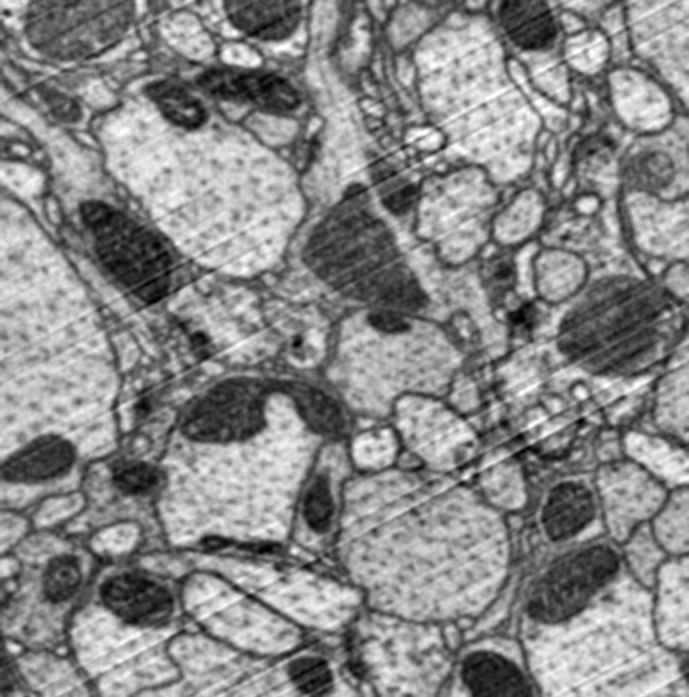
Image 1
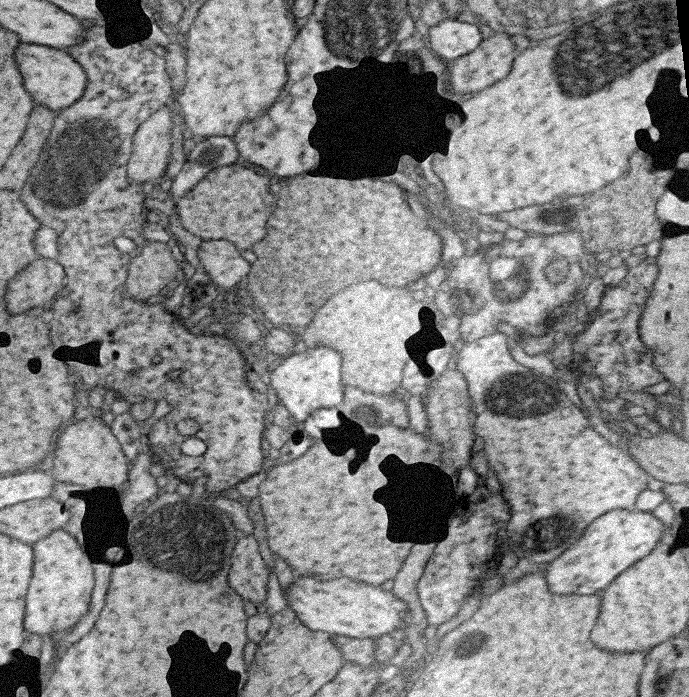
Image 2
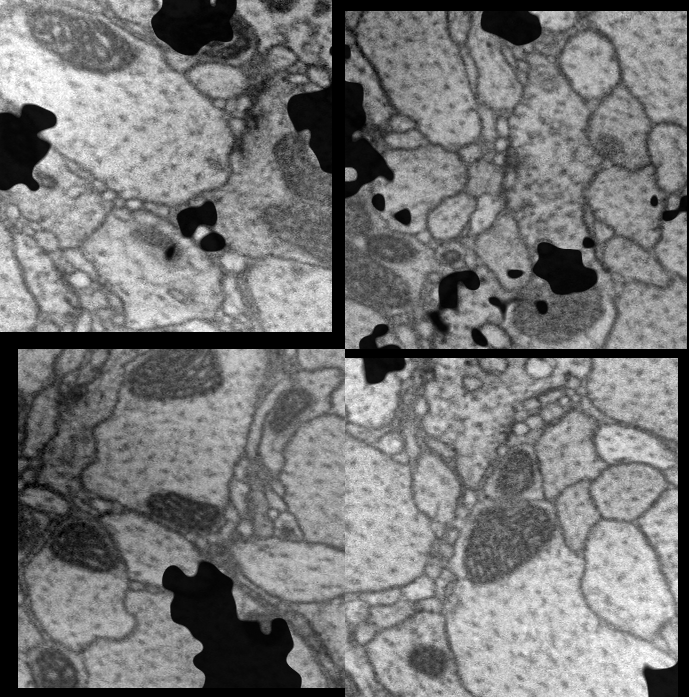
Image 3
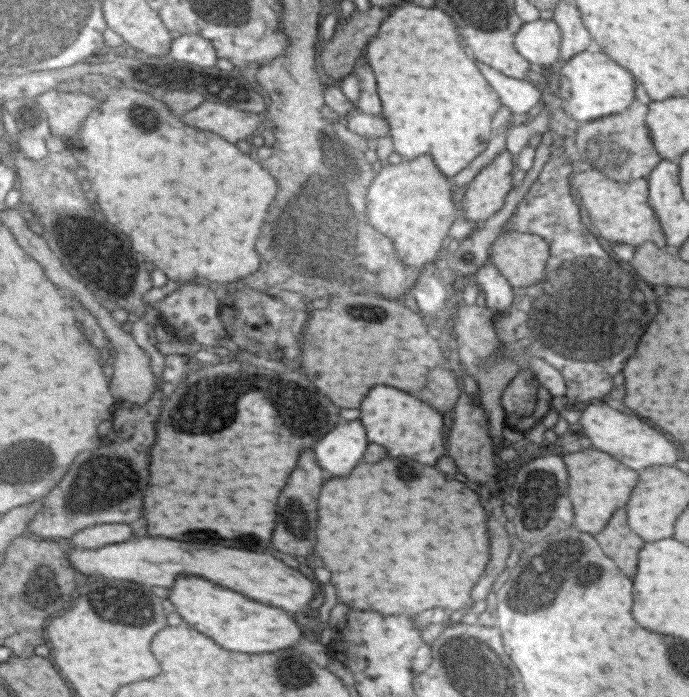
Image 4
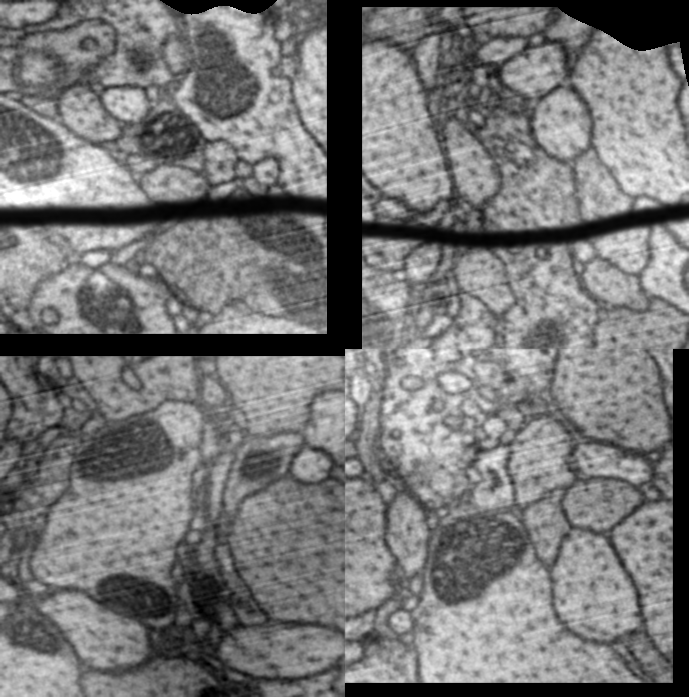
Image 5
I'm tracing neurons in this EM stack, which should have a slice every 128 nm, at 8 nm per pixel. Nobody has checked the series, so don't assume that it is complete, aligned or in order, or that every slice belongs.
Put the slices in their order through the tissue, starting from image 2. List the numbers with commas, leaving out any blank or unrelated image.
2, 5, 3, 1, 4

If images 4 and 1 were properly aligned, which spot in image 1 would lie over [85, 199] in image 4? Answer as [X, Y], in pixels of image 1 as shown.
[123, 202]

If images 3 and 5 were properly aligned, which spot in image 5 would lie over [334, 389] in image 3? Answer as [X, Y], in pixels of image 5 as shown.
[285, 460]

